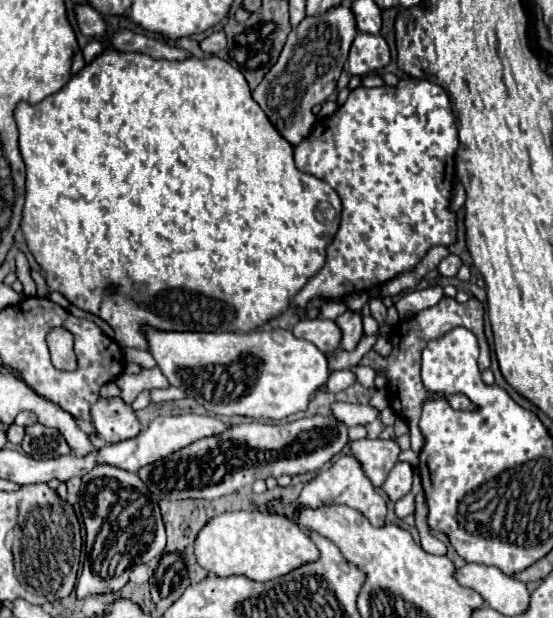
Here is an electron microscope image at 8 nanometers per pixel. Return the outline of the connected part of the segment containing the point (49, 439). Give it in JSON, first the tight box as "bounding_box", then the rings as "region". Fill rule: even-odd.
{"bounding_box":[22,424,70,458],"region":[[[32,424],[26,428],[22,450],[32,458],[58,458],[70,452],[64,436],[58,430],[42,424]]]}

